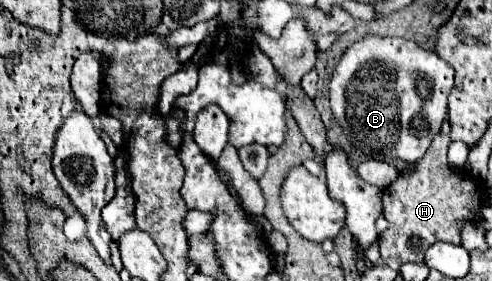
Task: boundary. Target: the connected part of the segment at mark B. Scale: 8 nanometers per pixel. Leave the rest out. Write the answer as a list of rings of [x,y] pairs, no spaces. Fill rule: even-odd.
[[[367,36],[347,48],[333,72],[329,88],[333,116],[355,148],[375,150],[387,160],[405,160],[413,164],[423,158],[433,136],[441,130],[441,124],[447,118],[447,96],[453,88],[453,68],[433,50],[423,50],[411,40]]]

